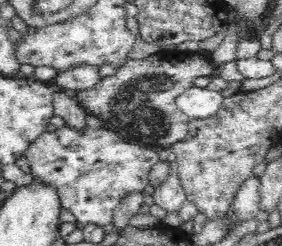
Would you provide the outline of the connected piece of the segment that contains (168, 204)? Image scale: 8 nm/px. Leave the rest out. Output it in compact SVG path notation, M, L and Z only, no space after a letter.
M176 161L169 163L169 173L166 180L152 192L155 205L161 207L167 213L180 210L186 201L186 194L183 190L183 183L179 179L179 167Z

